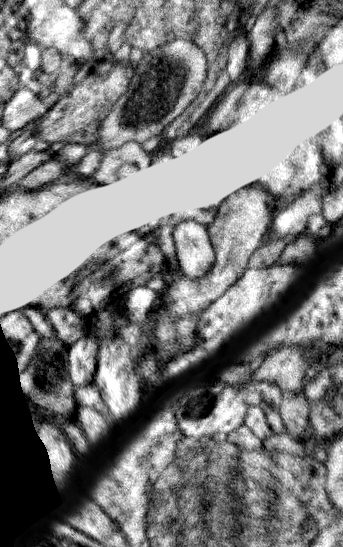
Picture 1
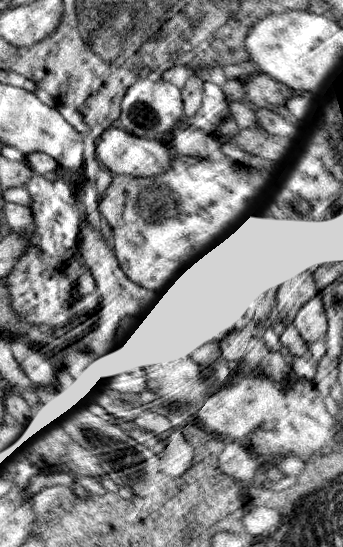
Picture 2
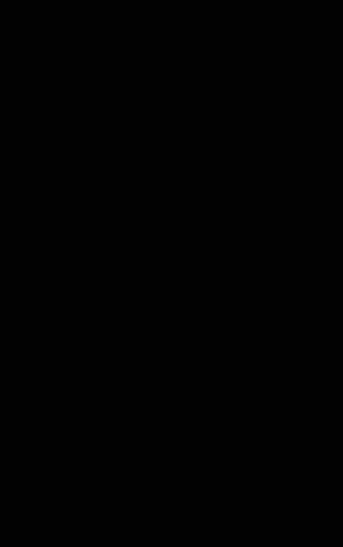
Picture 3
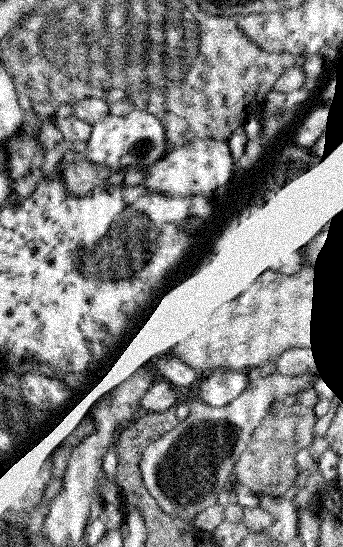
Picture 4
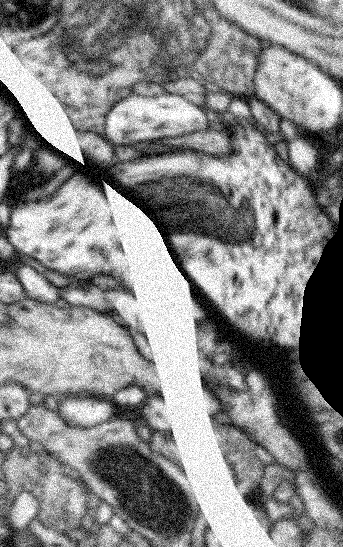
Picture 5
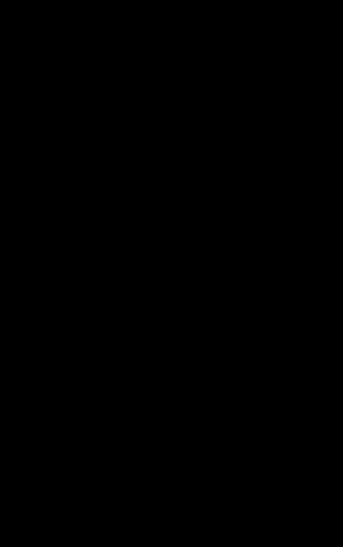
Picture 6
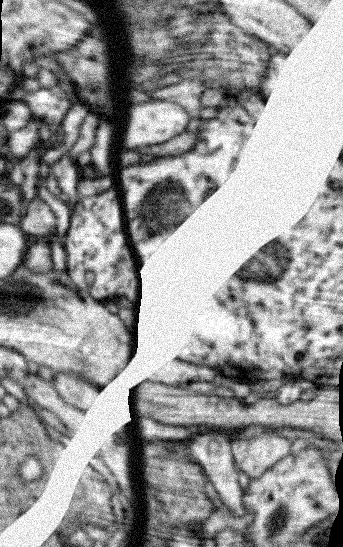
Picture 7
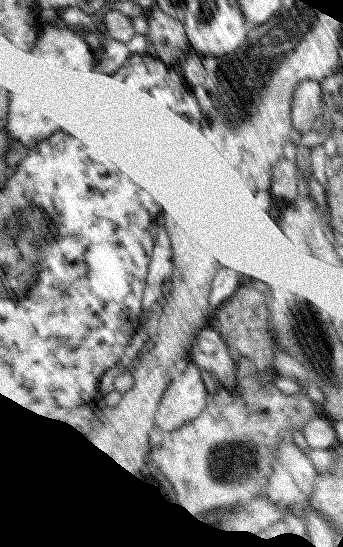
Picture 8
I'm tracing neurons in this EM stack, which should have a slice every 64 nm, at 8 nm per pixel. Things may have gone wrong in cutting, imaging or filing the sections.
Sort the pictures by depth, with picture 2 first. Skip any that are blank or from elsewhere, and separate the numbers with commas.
2, 1, 4, 5, 7, 8

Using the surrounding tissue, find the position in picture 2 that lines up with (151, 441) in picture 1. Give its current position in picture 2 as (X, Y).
(98, 95)

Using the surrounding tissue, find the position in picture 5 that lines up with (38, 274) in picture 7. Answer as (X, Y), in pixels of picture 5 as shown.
(20, 301)

